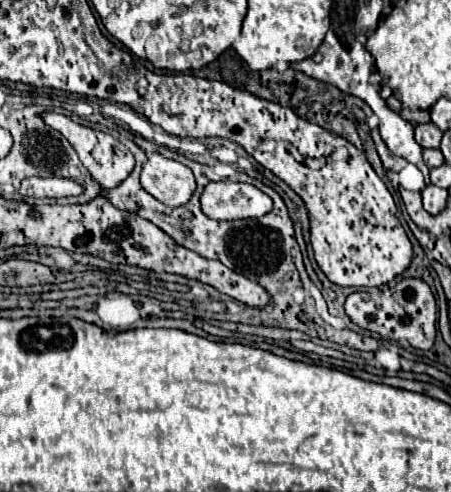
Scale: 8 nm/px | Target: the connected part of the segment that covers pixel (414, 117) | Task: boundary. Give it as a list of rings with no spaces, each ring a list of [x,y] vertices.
[[[401,110],[399,112],[407,122],[411,122],[411,124],[425,124],[425,122],[429,122],[431,118],[429,118],[429,112],[427,110]]]

